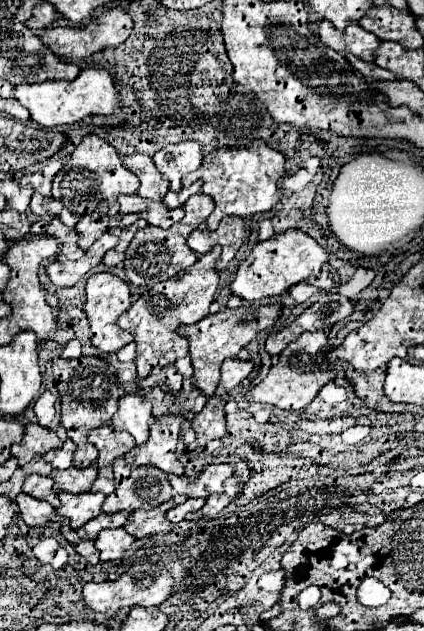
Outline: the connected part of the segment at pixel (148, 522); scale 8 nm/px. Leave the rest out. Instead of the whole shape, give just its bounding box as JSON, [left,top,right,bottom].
[125,497,187,539]

